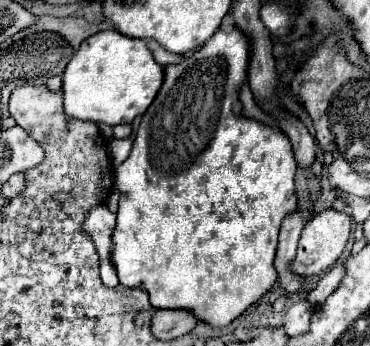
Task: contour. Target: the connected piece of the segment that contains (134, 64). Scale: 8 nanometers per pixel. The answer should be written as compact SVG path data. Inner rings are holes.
M106 30L82 42L80 50L68 62L62 80L64 110L68 116L116 126L130 124L136 116L142 116L148 110L164 82L164 66L154 60L144 40Z

